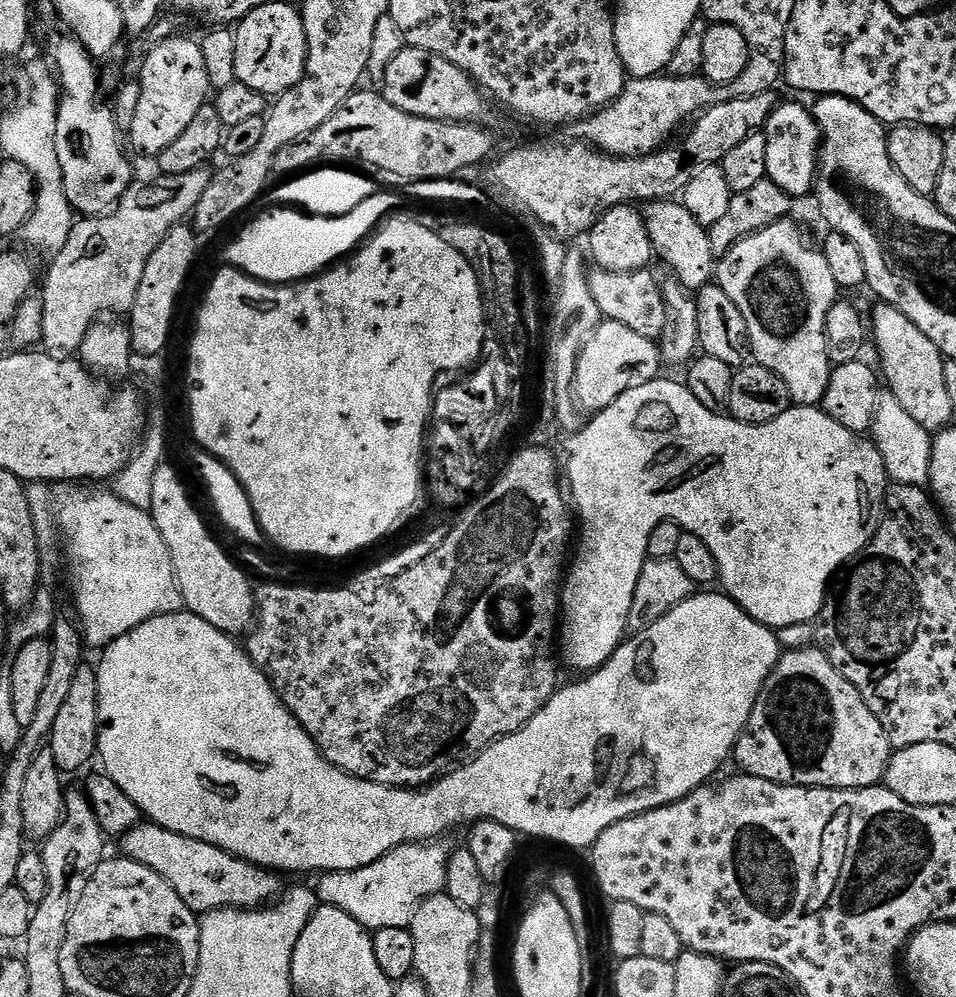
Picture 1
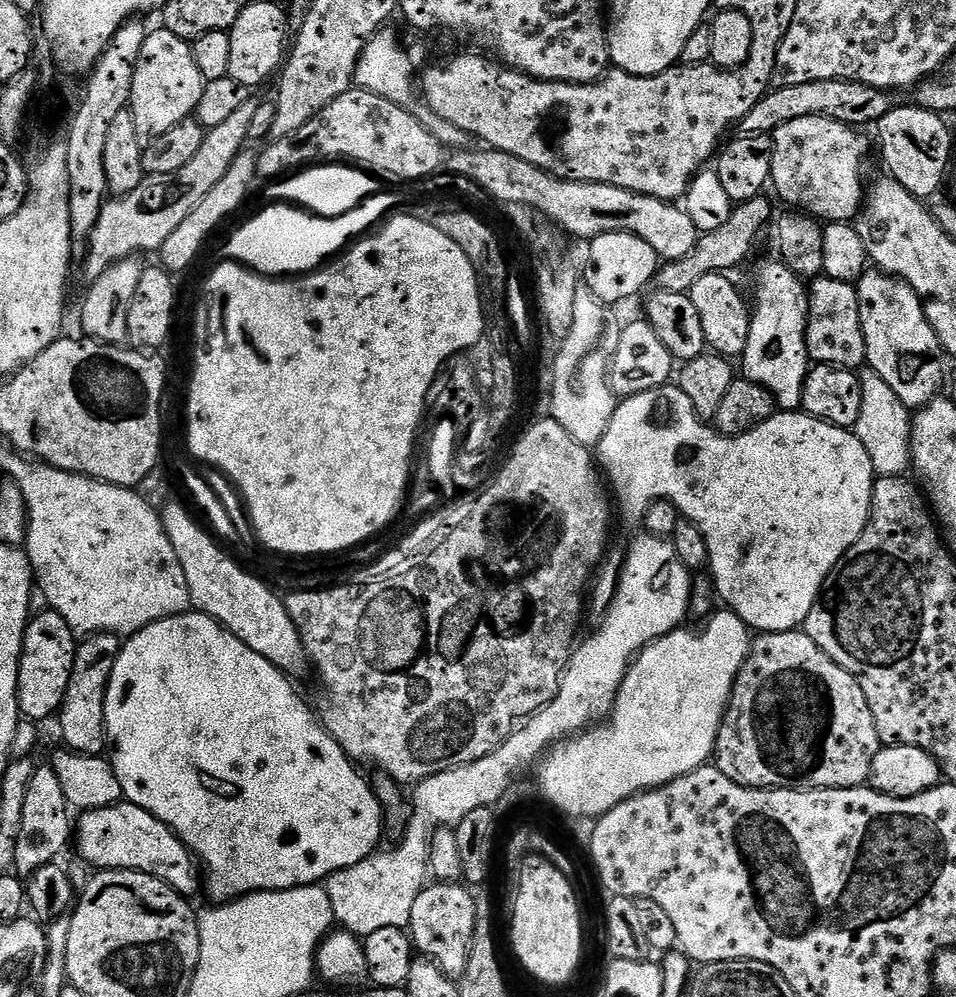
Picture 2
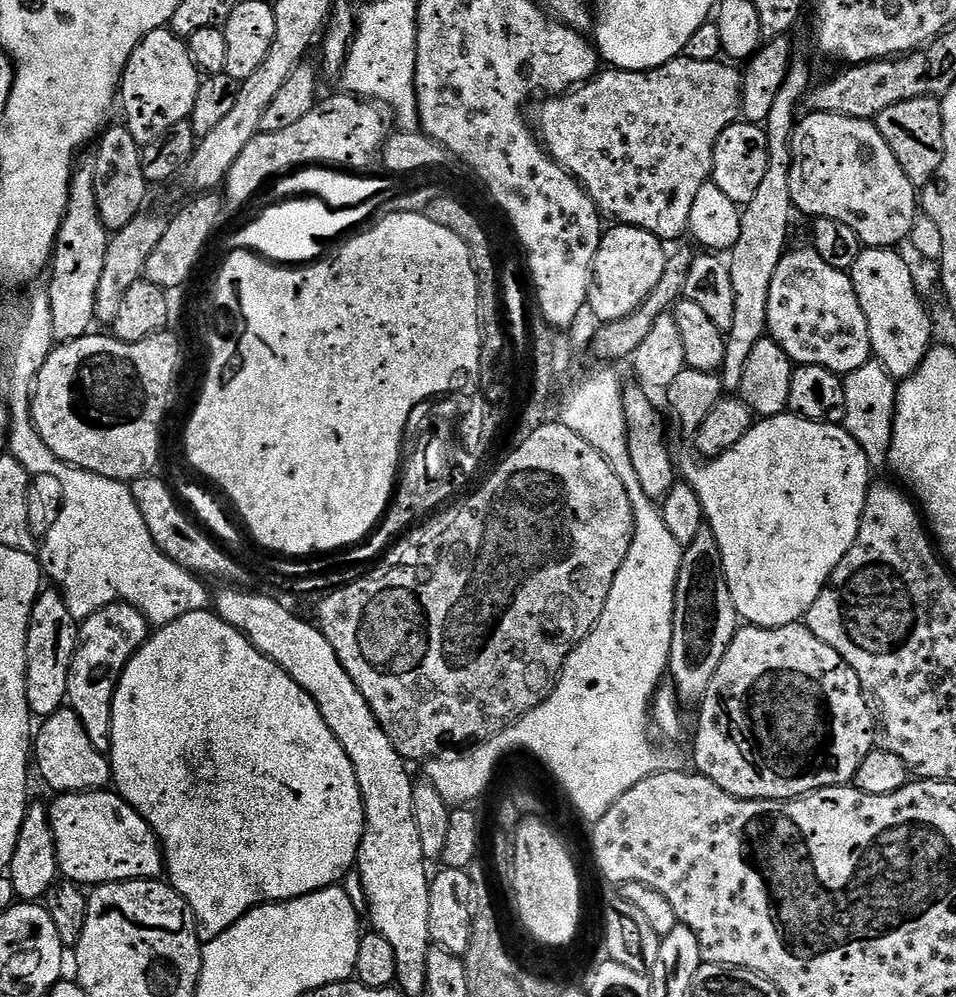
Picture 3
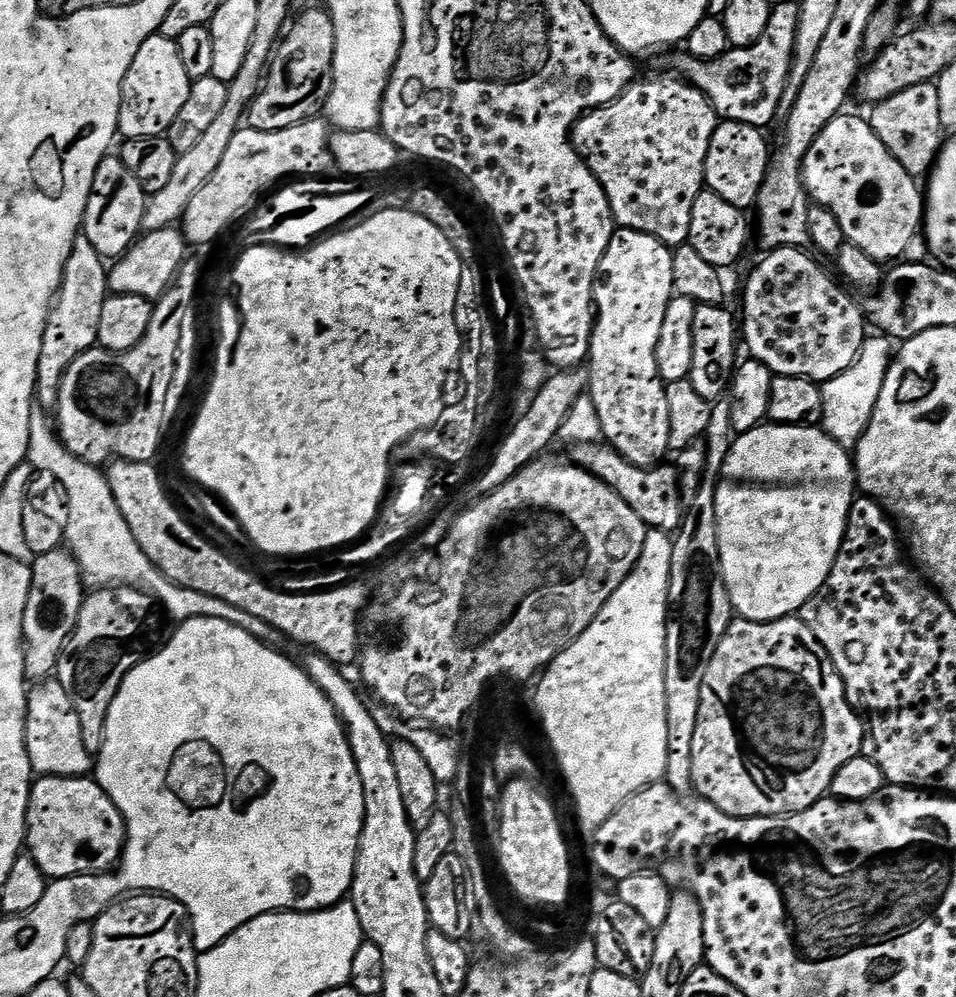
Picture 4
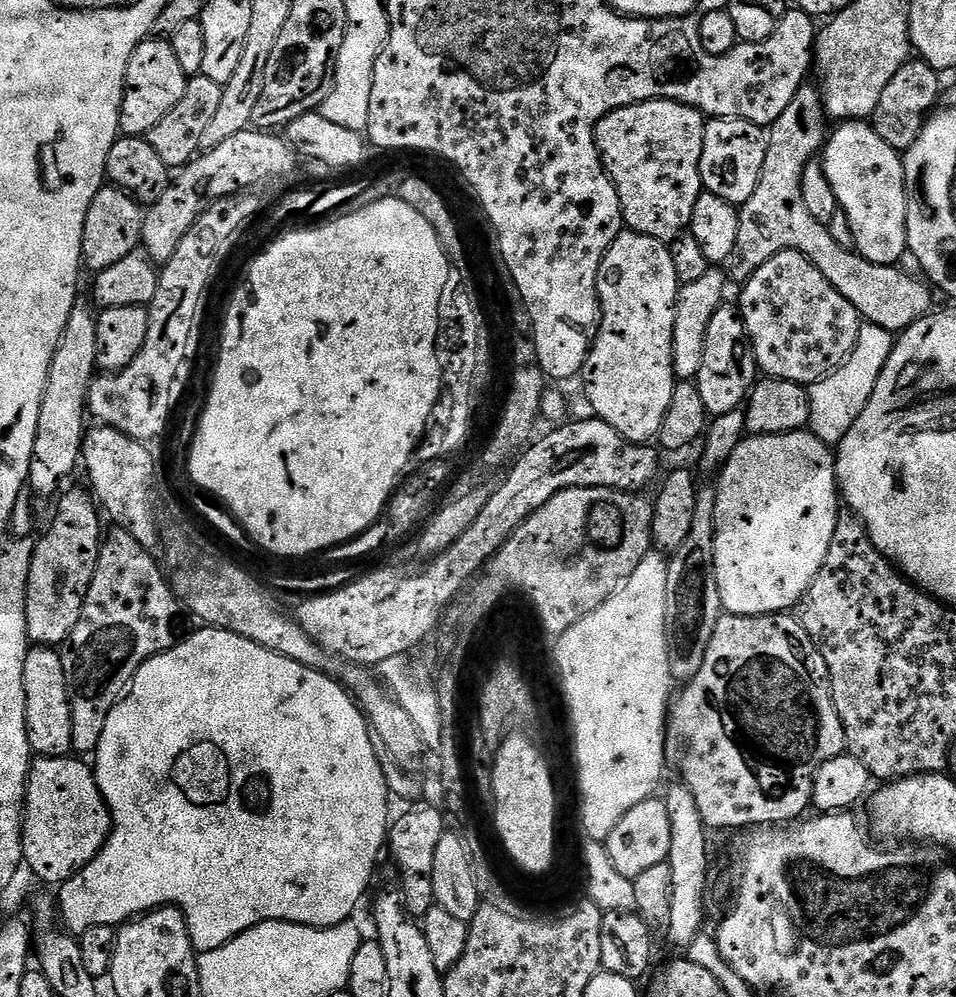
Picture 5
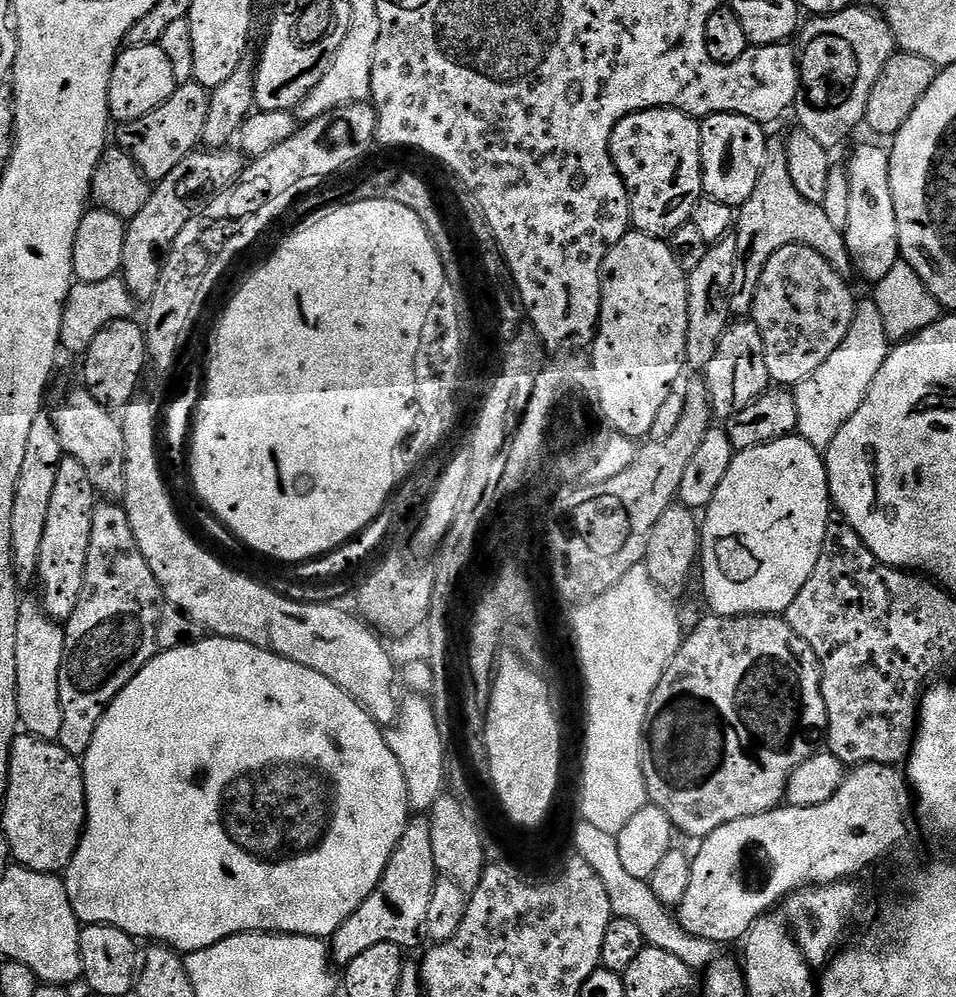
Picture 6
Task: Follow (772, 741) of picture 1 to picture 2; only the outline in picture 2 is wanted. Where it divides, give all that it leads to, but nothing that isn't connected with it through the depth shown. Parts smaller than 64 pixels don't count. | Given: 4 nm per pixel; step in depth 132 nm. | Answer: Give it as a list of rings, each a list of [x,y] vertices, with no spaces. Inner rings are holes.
[[[803,630],[766,632],[753,639],[746,662],[736,675],[732,696],[728,699],[728,709],[724,711],[724,717],[718,730],[714,767],[722,770],[726,778],[747,788],[802,788],[805,790],[810,788],[859,788],[868,784],[870,762],[874,762],[874,754],[878,754],[881,747],[880,735],[874,726],[874,714],[870,714],[866,694],[862,694],[862,686],[858,686],[855,676],[842,670],[842,666],[838,666],[838,662],[831,660]]]

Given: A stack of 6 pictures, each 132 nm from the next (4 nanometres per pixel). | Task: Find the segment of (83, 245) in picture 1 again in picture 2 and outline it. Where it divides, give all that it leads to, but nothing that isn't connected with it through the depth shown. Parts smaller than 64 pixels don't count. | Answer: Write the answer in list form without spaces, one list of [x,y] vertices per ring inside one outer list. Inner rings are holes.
[[[250,98],[238,106],[229,119],[221,122],[219,126],[207,129],[204,141],[198,154],[182,170],[174,170],[174,174],[161,176],[145,176],[144,181],[130,194],[109,199],[105,203],[102,214],[98,214],[98,222],[94,226],[91,236],[86,241],[88,253],[84,256],[84,272],[89,281],[97,280],[114,262],[124,260],[128,256],[144,254],[140,252],[155,253],[182,226],[186,214],[214,190],[214,186],[226,170],[230,170],[230,162],[238,158],[238,154],[245,151],[249,143],[248,130],[250,121],[254,118],[257,101]]]

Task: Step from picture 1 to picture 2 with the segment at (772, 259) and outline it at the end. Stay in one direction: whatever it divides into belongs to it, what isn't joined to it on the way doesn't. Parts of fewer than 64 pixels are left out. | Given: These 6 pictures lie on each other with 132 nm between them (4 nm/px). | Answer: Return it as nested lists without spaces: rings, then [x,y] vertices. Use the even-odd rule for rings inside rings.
[[[779,259],[766,261],[756,272],[756,304],[754,300],[750,315],[750,338],[742,357],[743,379],[767,390],[776,399],[779,411],[797,411],[802,402],[802,390],[810,367],[804,338],[805,326],[808,324],[805,281]]]

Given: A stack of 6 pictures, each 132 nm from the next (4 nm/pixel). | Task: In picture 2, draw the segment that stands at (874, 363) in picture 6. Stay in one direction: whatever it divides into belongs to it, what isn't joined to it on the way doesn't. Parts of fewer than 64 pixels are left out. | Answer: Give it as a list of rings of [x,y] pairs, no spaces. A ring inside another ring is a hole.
[[[864,370],[859,373],[862,386],[862,410],[858,413],[858,422],[854,429],[856,437],[866,446],[870,462],[877,476],[904,476],[912,462],[912,418],[913,413],[882,382],[877,372]]]

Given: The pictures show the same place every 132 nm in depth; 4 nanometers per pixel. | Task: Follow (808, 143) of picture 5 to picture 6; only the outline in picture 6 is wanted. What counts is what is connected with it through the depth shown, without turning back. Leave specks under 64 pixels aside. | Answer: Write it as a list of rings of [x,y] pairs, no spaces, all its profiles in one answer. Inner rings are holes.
[[[769,139],[766,162],[762,166],[762,174],[758,174],[758,186],[754,186],[754,194],[750,194],[745,204],[740,205],[734,220],[738,258],[734,262],[734,286],[730,290],[730,306],[733,313],[740,318],[751,313],[754,290],[758,290],[758,278],[762,278],[766,262],[770,262],[772,255],[782,250],[782,246],[818,246],[821,254],[835,266],[837,272],[848,274],[853,271],[843,231],[830,223],[830,218],[826,218],[821,205],[806,202],[806,198],[802,198],[802,194],[798,194],[794,187],[794,178],[790,178],[790,166],[786,166],[784,146],[783,139]]]

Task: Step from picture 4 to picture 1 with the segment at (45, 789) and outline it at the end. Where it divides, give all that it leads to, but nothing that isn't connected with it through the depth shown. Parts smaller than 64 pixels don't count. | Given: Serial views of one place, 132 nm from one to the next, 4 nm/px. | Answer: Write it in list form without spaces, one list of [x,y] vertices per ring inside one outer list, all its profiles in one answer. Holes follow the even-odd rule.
[[[151,822],[135,824],[122,838],[122,844],[127,859],[157,872],[189,910],[197,914],[223,908],[262,908],[271,905],[282,892],[277,873],[231,856],[218,846],[198,838],[186,838]]]

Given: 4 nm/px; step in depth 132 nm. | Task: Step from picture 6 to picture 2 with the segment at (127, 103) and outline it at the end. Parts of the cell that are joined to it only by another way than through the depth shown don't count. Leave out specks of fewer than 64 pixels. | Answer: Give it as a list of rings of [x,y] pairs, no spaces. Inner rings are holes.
[[[162,26],[157,27],[157,32],[149,31],[146,42],[142,42],[142,52],[138,54],[134,84],[128,99],[141,141],[147,142],[158,134],[166,134],[166,130],[178,126],[178,122],[189,119],[196,111],[198,98],[202,98],[205,83],[194,63],[189,41],[178,38],[178,34],[170,34],[170,30]]]

